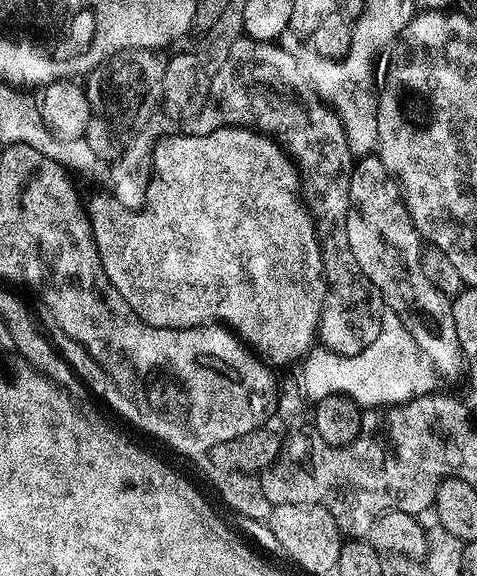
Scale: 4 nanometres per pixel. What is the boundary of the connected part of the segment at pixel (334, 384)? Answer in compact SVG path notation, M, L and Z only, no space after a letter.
M383 309L380 333L372 344L368 344L368 348L364 348L364 352L344 356L325 348L314 348L301 366L300 390L311 403L319 402L329 394L345 394L360 408L400 406L414 398L426 398L436 383L435 375L419 352L416 340L412 340L408 328L402 326L400 316L388 309Z

